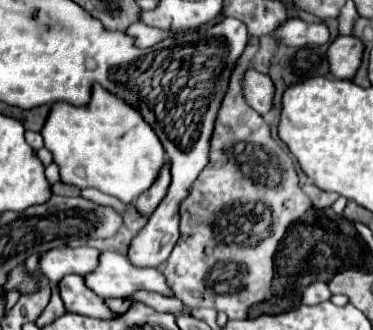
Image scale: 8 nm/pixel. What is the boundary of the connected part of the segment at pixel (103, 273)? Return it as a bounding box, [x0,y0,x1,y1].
[83,251,171,299]

